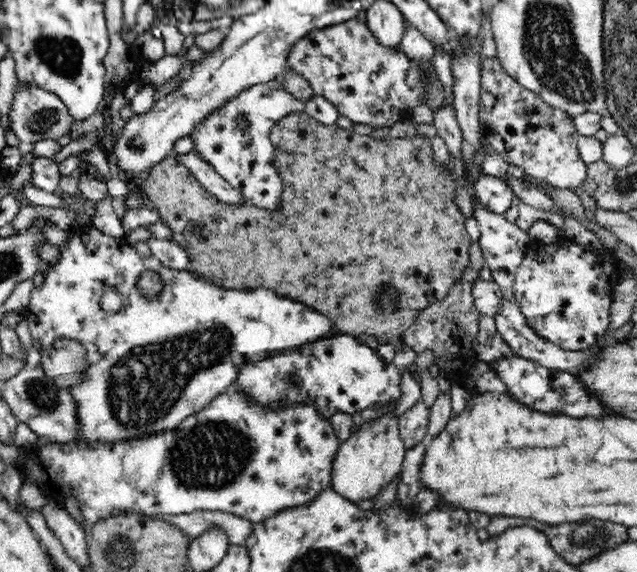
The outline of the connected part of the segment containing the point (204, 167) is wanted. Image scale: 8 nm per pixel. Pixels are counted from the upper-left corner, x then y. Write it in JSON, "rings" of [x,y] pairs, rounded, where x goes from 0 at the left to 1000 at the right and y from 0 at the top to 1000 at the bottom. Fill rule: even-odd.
{"rings":[[[268,264],[261,278],[270,285],[292,292],[295,302],[314,320],[331,341],[342,344],[352,353],[381,353],[383,346],[377,334],[367,332],[331,290],[311,278],[301,264],[294,269],[279,269]]]}

